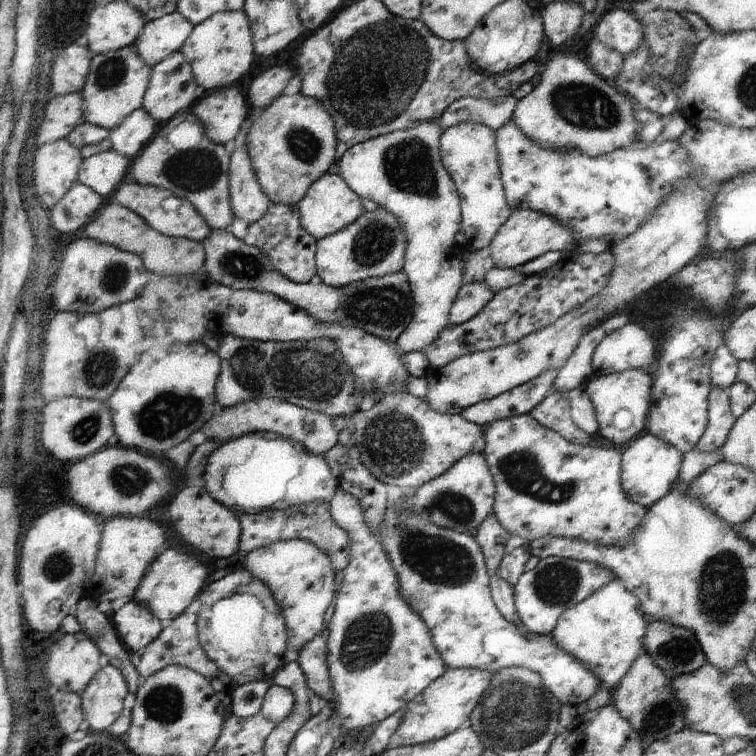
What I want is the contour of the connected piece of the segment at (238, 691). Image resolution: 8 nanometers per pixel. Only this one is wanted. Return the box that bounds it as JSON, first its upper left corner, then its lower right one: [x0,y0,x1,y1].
[230,682,270,718]

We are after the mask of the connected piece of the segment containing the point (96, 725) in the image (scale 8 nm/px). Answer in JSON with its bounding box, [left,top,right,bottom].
[80,664,128,733]

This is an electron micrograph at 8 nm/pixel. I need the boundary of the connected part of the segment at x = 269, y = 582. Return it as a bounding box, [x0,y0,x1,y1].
[240,539,336,656]

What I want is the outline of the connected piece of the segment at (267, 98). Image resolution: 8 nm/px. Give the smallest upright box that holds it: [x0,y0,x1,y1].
[246,64,296,109]

